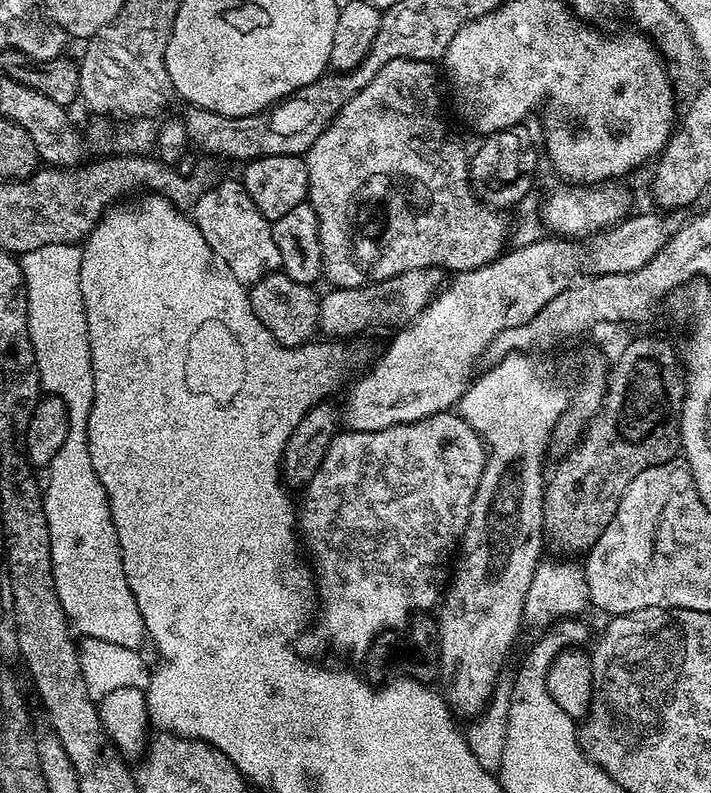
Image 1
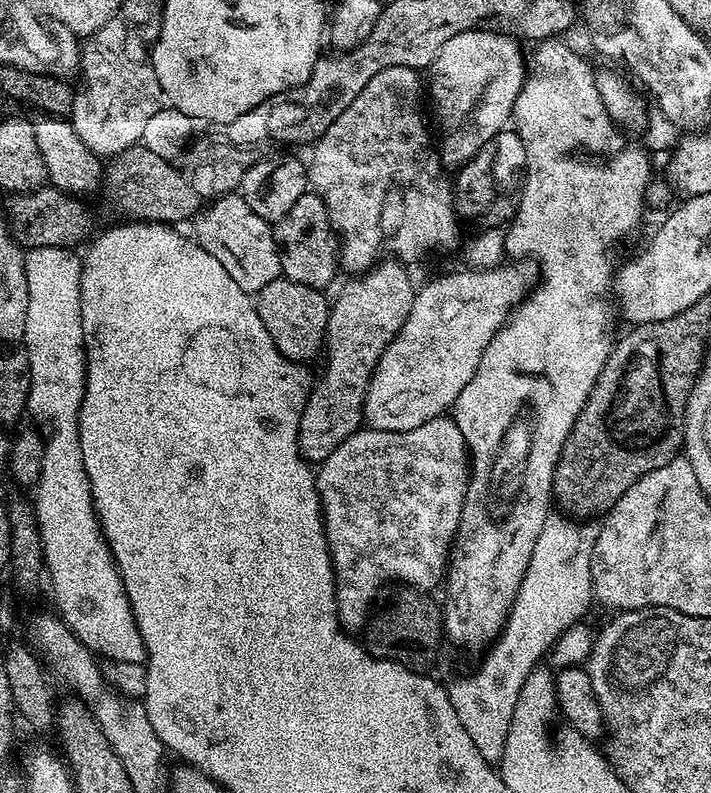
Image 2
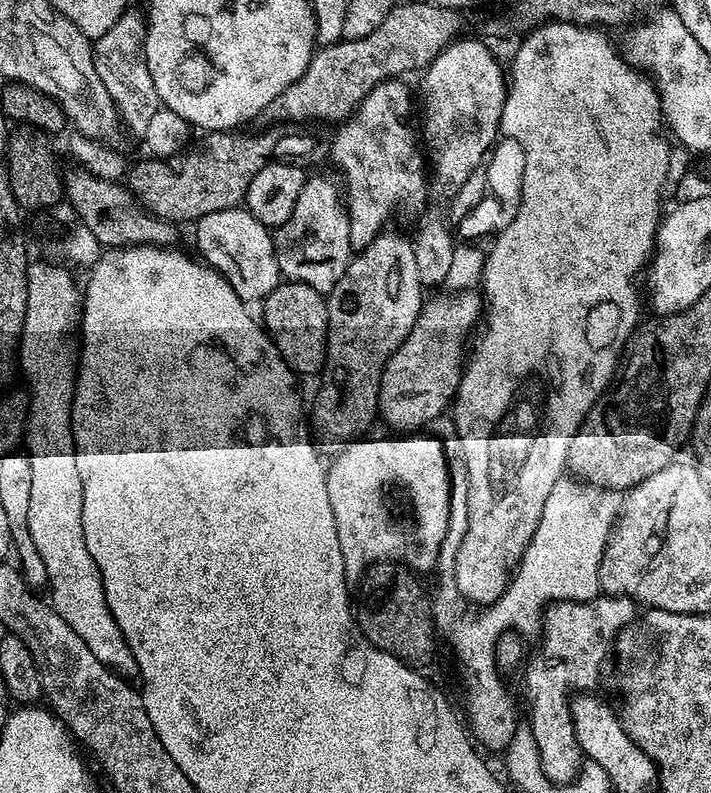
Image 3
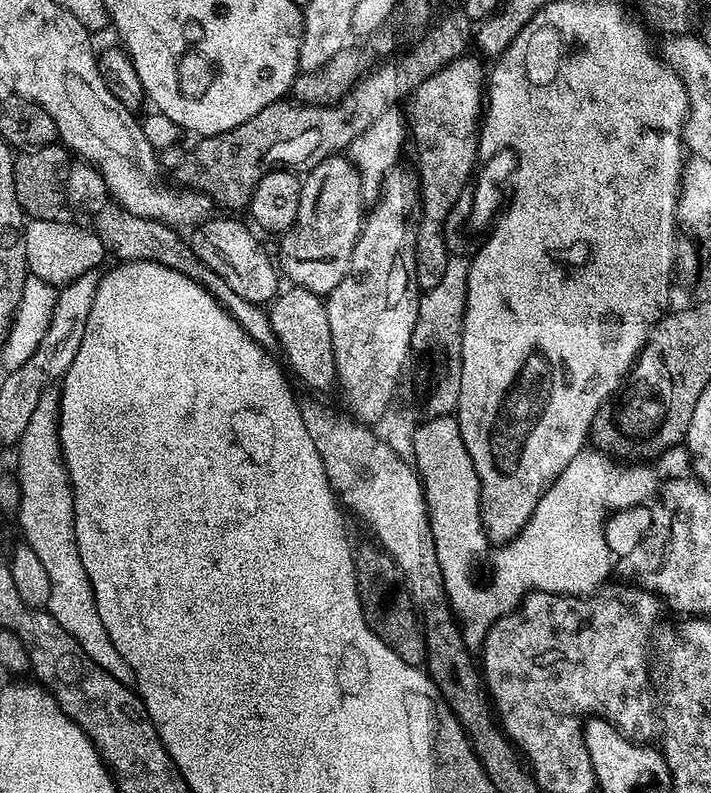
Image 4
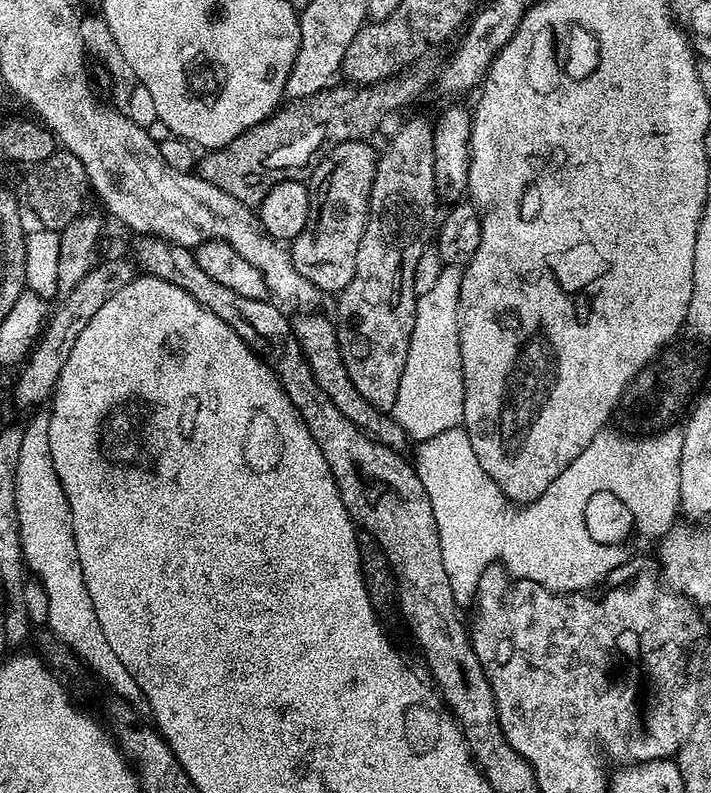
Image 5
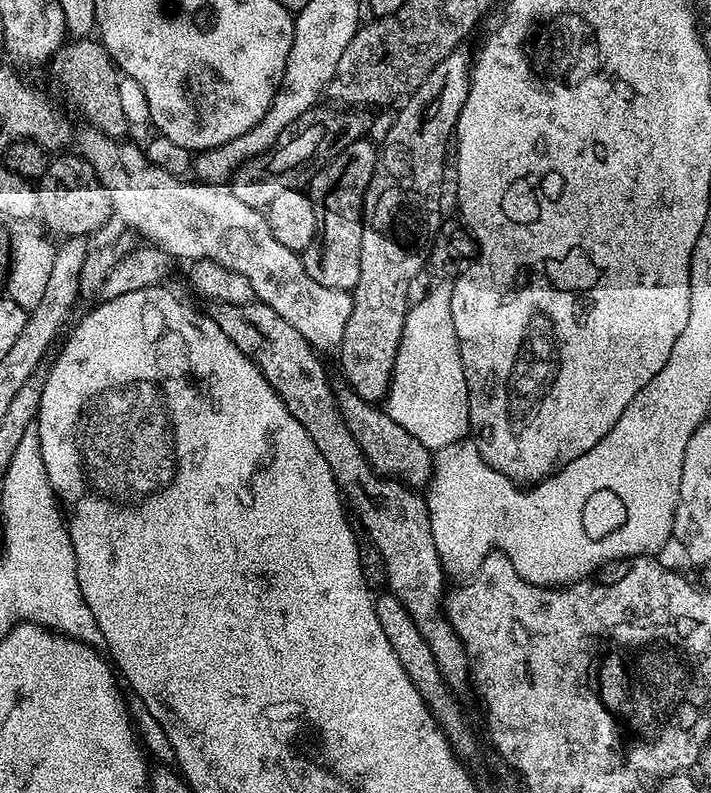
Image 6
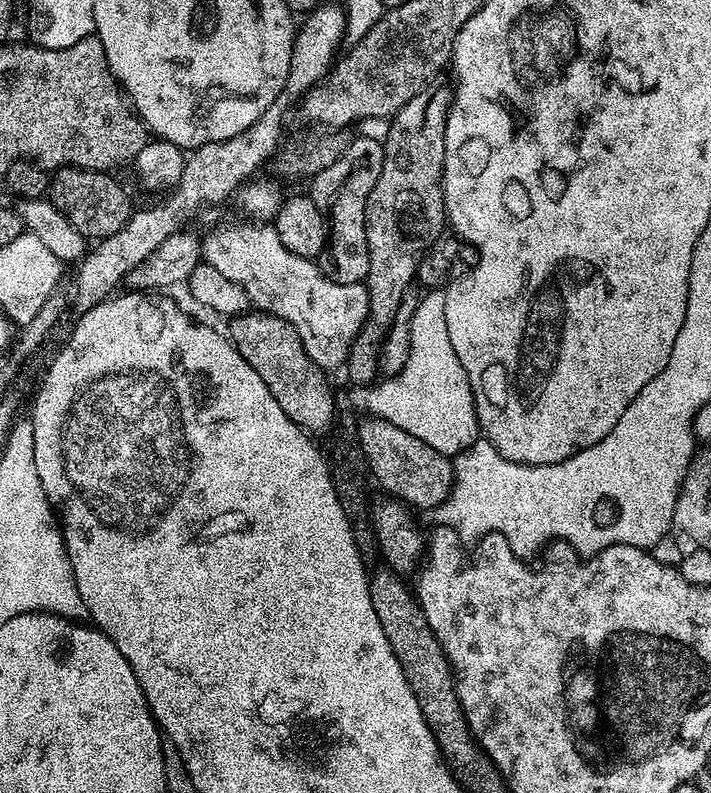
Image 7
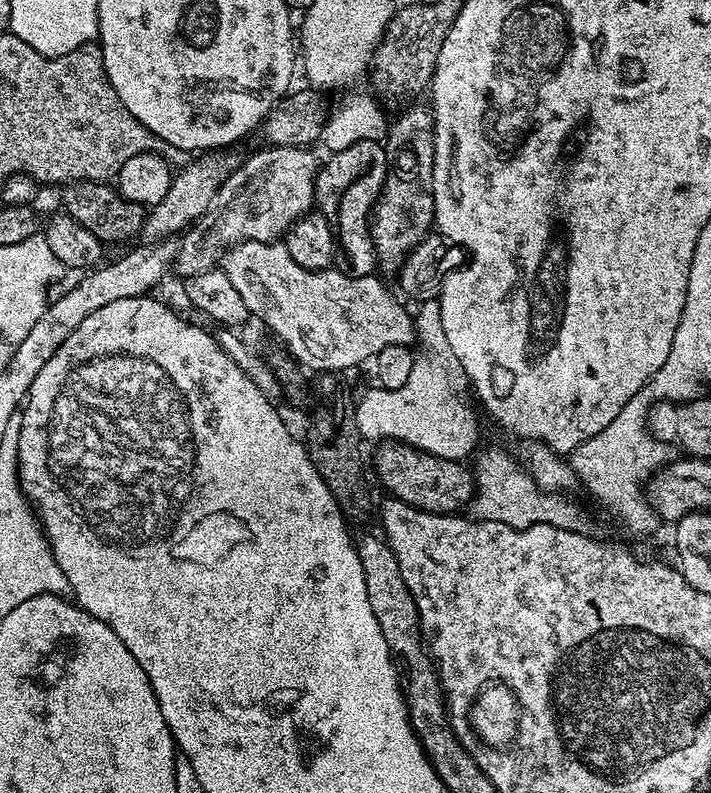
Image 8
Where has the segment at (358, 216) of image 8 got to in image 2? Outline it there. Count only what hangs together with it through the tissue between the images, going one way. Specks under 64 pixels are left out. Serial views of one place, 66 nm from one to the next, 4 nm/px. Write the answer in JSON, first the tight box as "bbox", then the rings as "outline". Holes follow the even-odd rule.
{"bbox":[272,190,338,289],"outline":[[[311,190],[304,192],[302,198],[290,206],[289,212],[275,221],[272,237],[276,240],[283,279],[293,280],[302,286],[327,289],[327,284],[338,273],[338,241],[320,196]]]}

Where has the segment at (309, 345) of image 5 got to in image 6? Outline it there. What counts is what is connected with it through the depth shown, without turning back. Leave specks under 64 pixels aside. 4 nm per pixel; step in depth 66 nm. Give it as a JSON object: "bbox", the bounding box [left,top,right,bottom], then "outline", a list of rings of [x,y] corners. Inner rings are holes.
{"bbox":[335,386,433,490],"outline":[[[347,386],[335,389],[336,404],[340,407],[342,418],[354,438],[354,442],[362,450],[362,454],[372,464],[372,468],[389,480],[399,480],[417,490],[427,489],[432,479],[433,449],[427,448],[414,438],[413,434],[404,430],[394,422],[383,407],[373,401],[359,396],[353,388]]]}

